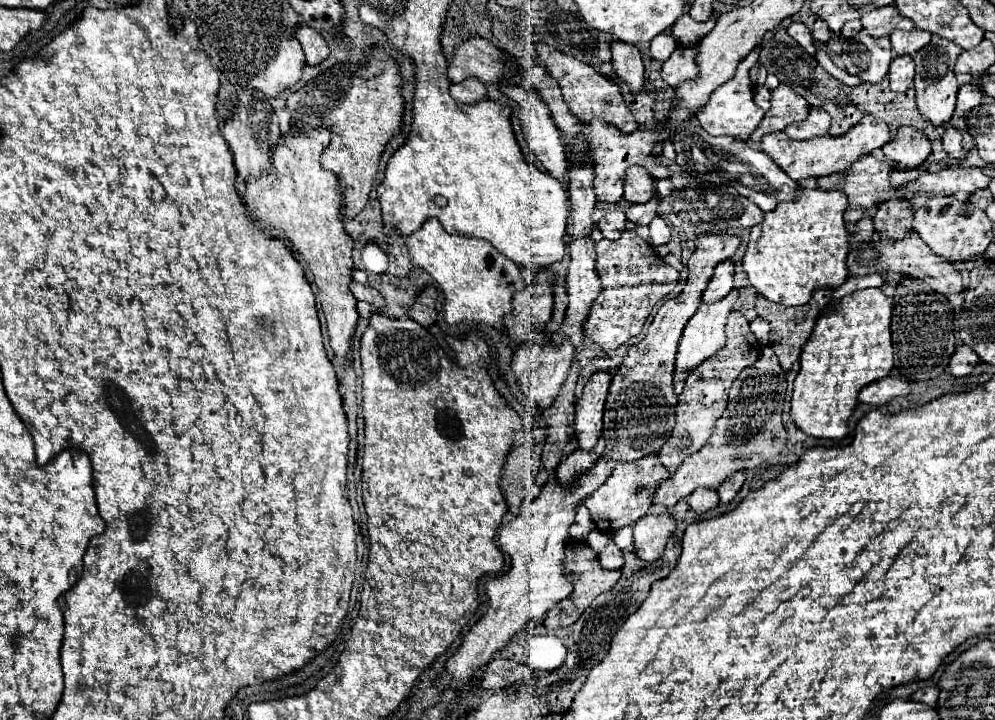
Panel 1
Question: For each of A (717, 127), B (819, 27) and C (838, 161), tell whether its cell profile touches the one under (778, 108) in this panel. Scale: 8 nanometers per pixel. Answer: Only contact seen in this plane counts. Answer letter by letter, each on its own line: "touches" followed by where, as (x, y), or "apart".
A: touches (758, 126)
B: apart
C: touches (768, 134)

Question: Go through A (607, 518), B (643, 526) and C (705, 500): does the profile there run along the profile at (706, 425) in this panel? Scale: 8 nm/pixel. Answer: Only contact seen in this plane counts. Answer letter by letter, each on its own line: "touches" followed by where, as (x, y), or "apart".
A: touches (662, 464)
B: apart
C: apart

